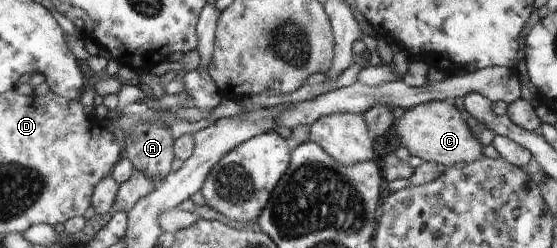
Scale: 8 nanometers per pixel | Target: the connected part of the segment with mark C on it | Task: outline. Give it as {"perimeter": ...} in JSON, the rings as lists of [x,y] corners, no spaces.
{"perimeter":[[[430,101],[406,109],[400,118],[395,118],[394,127],[401,146],[408,148],[412,156],[424,162],[434,162],[449,167],[456,163],[471,163],[483,157],[482,144],[474,136],[469,125],[453,101]]]}

